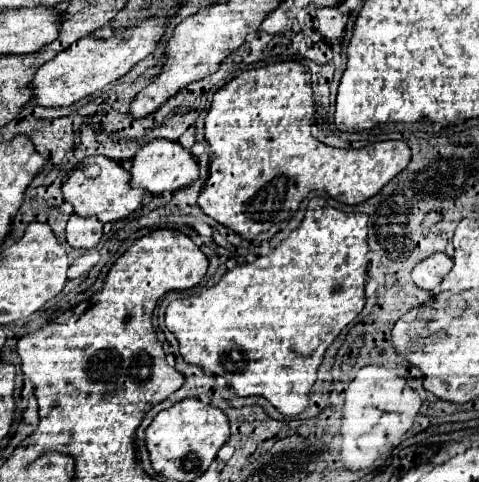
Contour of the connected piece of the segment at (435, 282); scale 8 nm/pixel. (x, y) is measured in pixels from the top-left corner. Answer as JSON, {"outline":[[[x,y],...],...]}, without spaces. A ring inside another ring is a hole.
{"outline":[[[434,253],[414,267],[412,279],[420,289],[436,291],[442,279],[450,273],[450,269],[452,269],[452,259],[444,253]]]}

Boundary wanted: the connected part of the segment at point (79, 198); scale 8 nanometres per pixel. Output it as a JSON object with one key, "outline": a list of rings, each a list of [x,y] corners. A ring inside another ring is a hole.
{"outline":[[[86,157],[82,159],[68,179],[62,183],[64,199],[74,205],[74,213],[80,217],[96,215],[102,223],[118,221],[134,213],[144,197],[144,189],[130,187],[130,173],[120,167],[120,163],[108,159],[108,157]]]}

